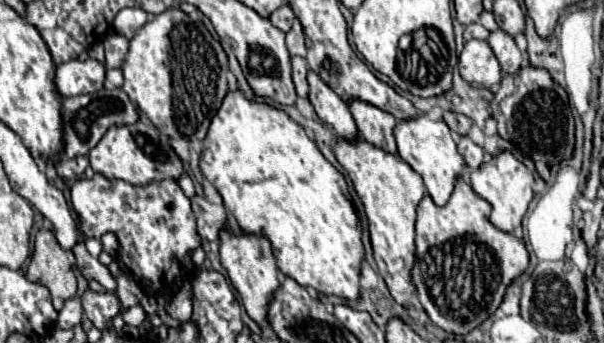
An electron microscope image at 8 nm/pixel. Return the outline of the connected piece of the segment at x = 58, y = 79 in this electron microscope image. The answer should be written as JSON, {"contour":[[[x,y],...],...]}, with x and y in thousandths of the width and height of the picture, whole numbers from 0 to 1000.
{"contour":[[[118,175],[104,192],[94,192],[91,204],[91,251],[94,268],[111,280],[131,280],[131,274],[154,274],[171,257],[174,245],[174,187],[164,175]]]}

